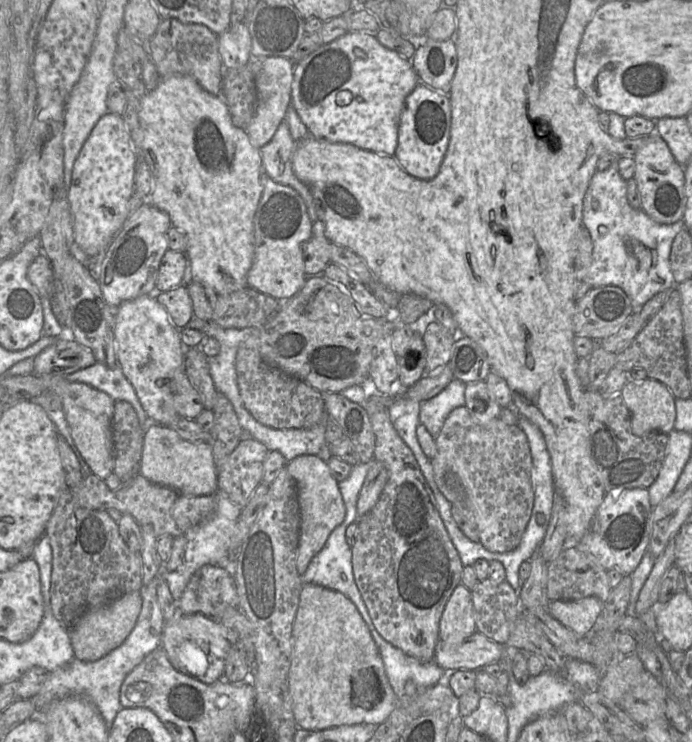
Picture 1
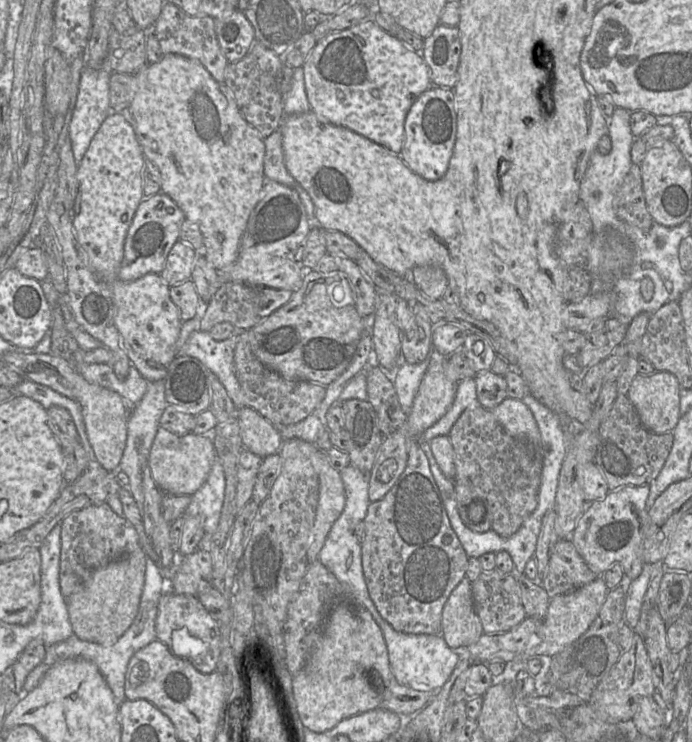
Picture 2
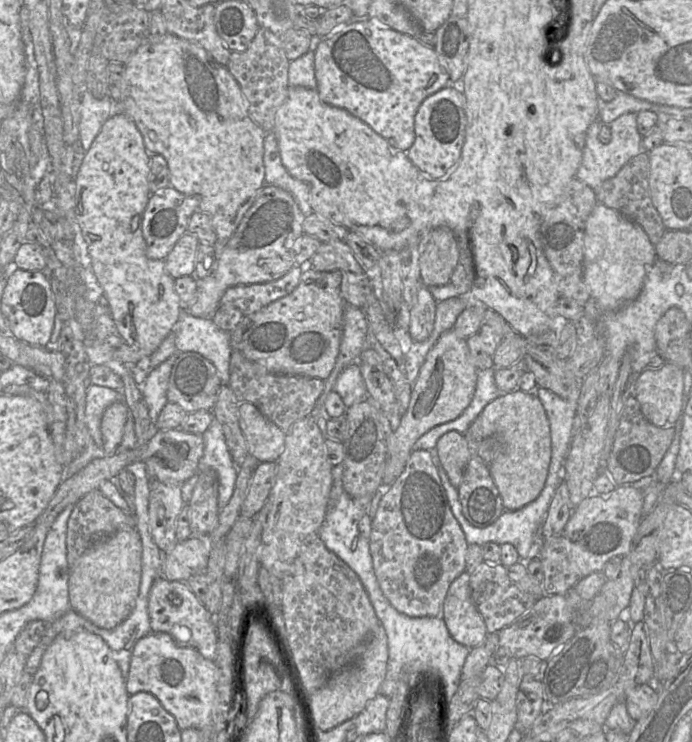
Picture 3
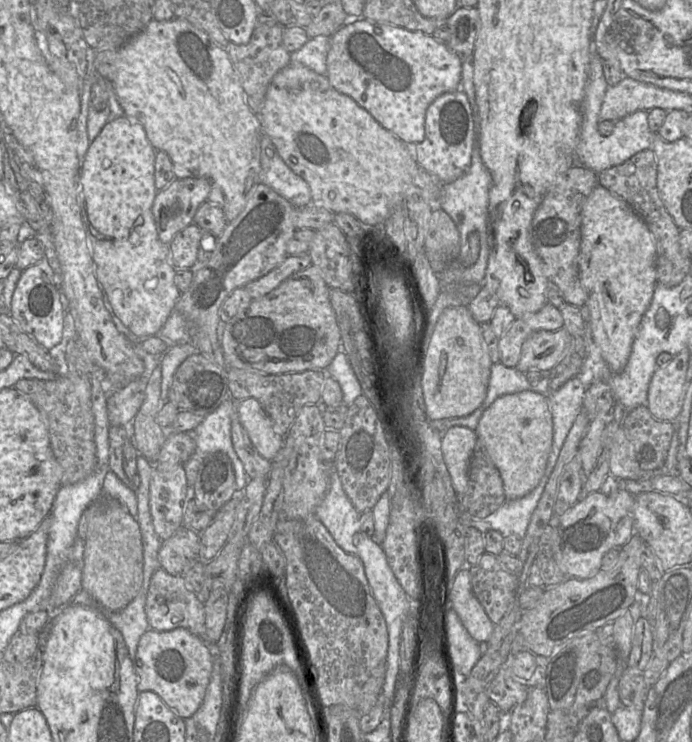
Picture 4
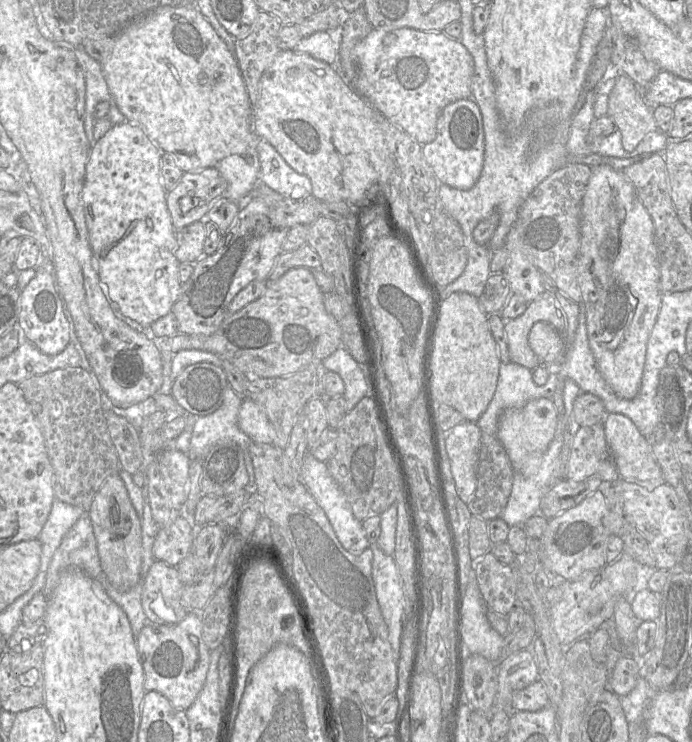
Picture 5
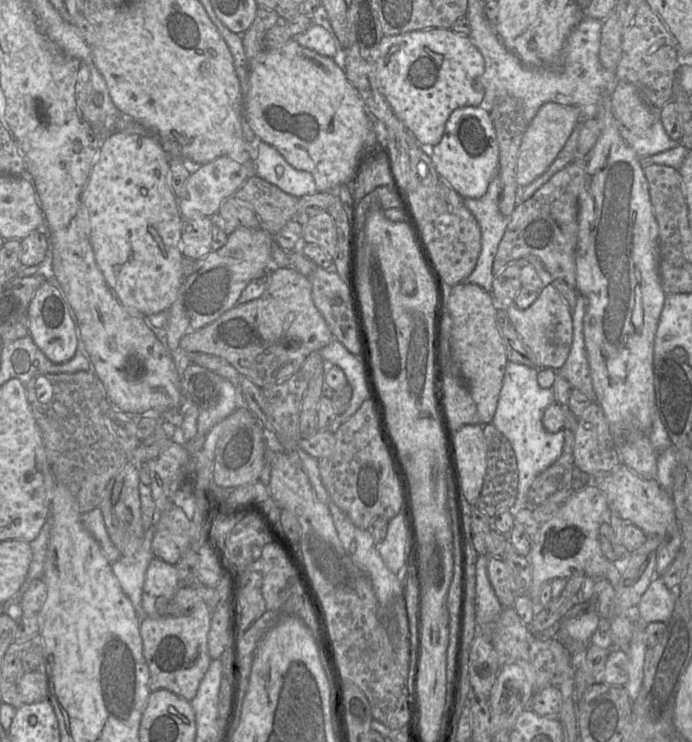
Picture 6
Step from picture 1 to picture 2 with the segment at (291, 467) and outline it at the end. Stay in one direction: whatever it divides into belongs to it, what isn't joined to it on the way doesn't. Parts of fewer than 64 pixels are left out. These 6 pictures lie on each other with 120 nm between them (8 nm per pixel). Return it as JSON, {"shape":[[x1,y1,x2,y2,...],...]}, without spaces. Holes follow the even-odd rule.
{"shape":[[317,450,311,455,311,462,319,478,319,499,307,549,308,564,317,560,333,523,341,515,346,503,340,472,331,466,327,453]]}

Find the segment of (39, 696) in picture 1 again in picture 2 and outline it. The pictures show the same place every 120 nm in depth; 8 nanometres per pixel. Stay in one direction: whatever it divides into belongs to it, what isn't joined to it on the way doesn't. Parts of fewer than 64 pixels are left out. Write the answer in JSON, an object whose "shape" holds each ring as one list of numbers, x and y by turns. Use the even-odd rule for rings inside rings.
{"shape":[[150,558,146,559,146,570,143,591,140,599,139,609,135,619,125,633,111,645,100,645,80,640,72,634,65,641,52,644,46,648,44,660,36,666,27,676,23,691,31,692,42,681,44,674,57,661,69,658,81,658,93,662,104,677,112,691,116,704,120,705,125,697,125,675,132,656,141,648,145,647,156,639,155,622,158,612,158,605,162,595,166,592,167,582,162,576,158,565]]}

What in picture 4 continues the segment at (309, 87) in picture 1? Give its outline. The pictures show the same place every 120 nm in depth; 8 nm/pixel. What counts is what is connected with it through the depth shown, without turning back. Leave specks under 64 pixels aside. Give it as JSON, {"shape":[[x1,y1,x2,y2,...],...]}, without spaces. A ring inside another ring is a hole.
{"shape":[[360,19,354,23,340,27,329,40,329,50,327,54,326,76,331,85,340,93,345,94,355,100,361,107,367,110,374,119,386,130,399,138,403,143,412,149,425,138,425,114,429,105,440,95,461,89,462,80,462,59,445,43,434,39,432,35,422,32,409,31,392,24,377,22,375,20]]}

